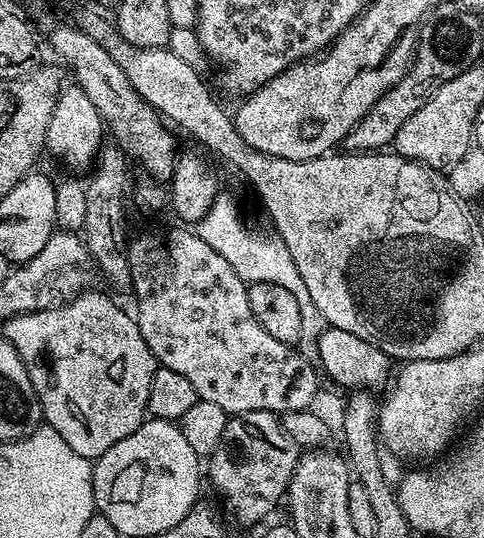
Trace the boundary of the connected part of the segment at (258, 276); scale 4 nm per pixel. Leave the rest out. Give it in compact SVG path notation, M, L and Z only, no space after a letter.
M226 192L219 193L212 208L208 210L208 216L204 216L196 223L196 232L200 240L204 240L204 244L209 244L214 251L220 252L220 256L224 256L224 260L228 260L228 264L232 264L232 272L236 272L236 276L240 276L242 282L249 283L253 278L256 282L280 284L280 288L288 288L288 292L296 296L296 304L300 304L300 336L302 337L300 349L307 356L317 355L318 337L328 327L324 316L320 316L320 308L312 304L312 296L292 260L292 252L288 252L288 248L277 233L265 234L262 230L253 230L242 219L237 200Z

